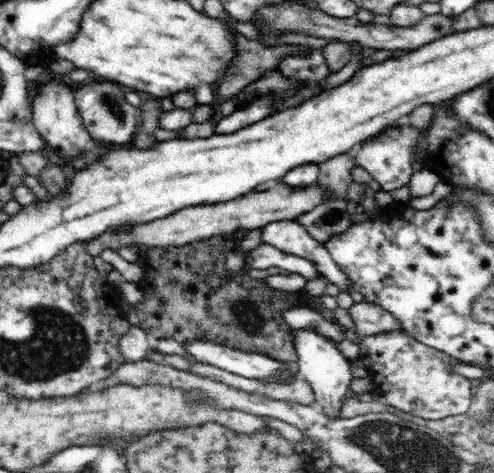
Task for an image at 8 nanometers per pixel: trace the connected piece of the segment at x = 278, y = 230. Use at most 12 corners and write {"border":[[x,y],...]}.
{"border":[[297,220],[260,230],[263,242],[310,260],[340,292],[348,277]]}

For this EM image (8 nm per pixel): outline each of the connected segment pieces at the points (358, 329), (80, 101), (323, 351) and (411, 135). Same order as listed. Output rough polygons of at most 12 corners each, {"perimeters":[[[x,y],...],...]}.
{"perimeters":[[[364,301],[347,311],[360,337],[400,329],[390,312]],[[112,81],[73,102],[94,143],[132,143],[139,114]],[[296,328],[297,373],[316,405],[340,417],[353,379],[336,340]],[[418,129],[384,130],[356,148],[356,165],[389,192],[409,184]]]}

